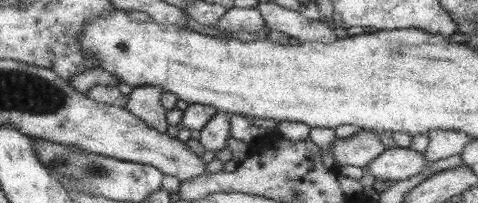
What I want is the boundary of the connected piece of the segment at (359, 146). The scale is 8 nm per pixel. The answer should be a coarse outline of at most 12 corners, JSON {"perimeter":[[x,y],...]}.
{"perimeter":[[378,132],[336,139],[336,163],[367,166],[386,146]]}

